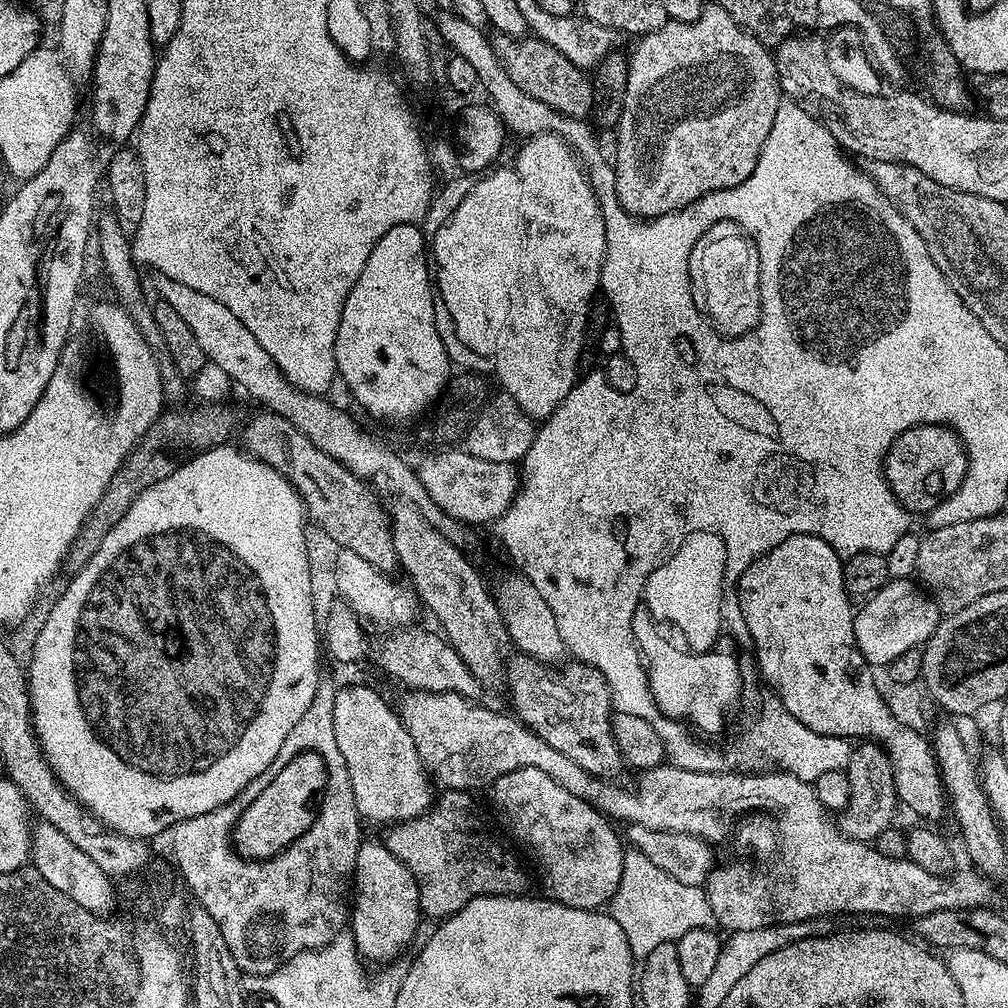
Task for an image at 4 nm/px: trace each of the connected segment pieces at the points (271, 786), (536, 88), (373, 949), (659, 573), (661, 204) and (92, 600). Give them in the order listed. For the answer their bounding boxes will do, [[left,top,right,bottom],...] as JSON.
[[232,752,328,860],[492,35,594,119],[350,839,422,966],[642,530,726,652],[614,2,782,218],[26,446,322,838]]

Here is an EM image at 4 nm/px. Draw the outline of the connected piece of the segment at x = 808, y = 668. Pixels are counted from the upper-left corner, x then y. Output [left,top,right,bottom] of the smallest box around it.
[738,536,940,810]

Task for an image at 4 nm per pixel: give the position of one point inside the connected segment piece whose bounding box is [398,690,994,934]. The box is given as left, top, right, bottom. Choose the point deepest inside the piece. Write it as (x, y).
(783, 848)

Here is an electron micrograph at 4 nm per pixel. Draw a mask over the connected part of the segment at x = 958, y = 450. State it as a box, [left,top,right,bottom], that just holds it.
[884,424,968,514]

